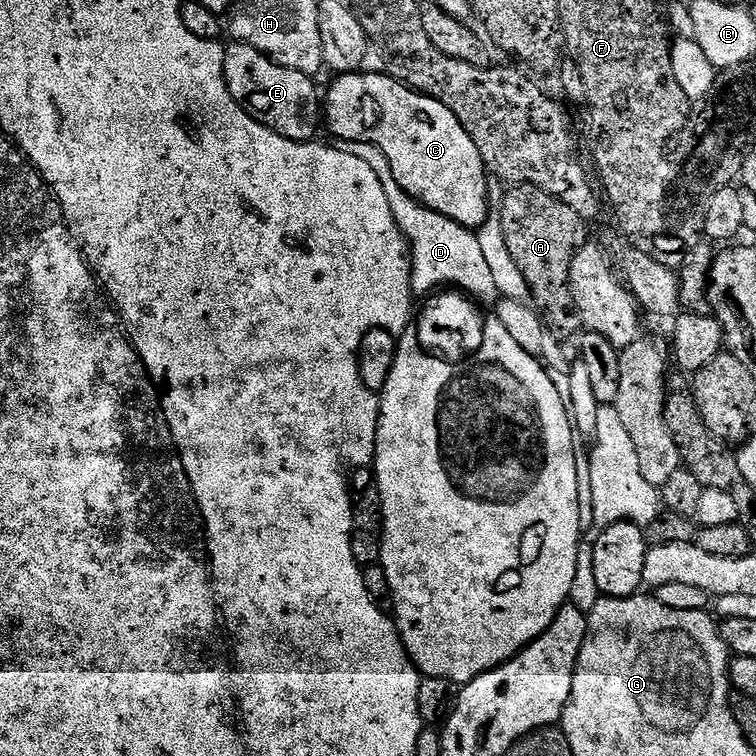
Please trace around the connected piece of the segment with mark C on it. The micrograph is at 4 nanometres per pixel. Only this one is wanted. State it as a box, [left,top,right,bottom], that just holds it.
[326,70,490,230]

